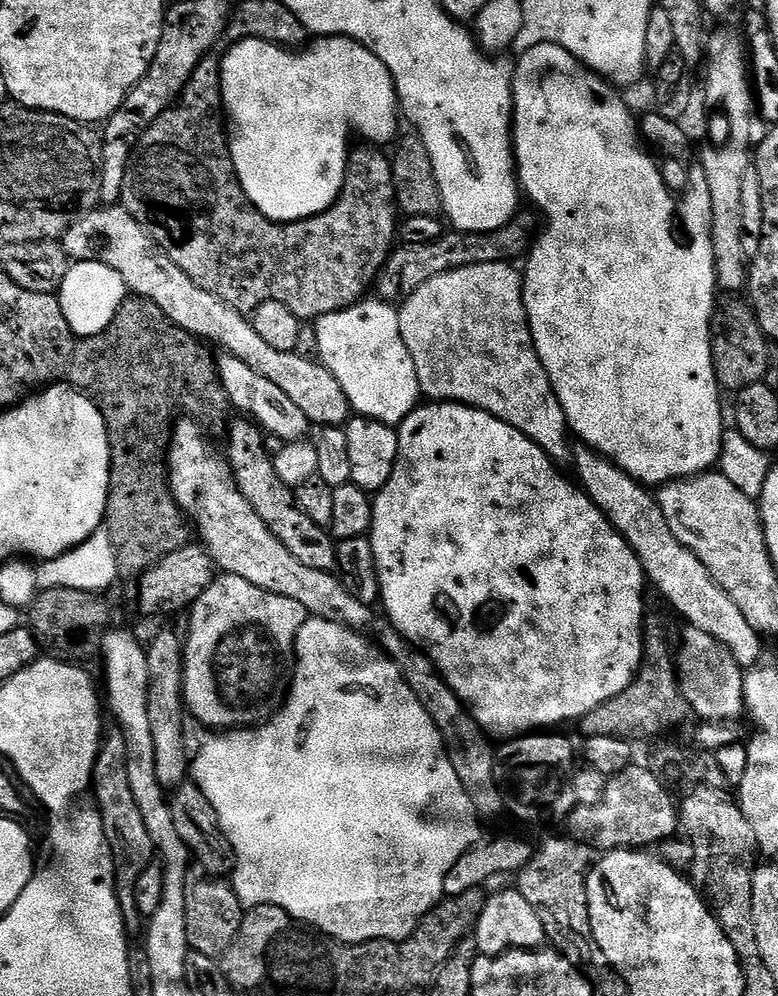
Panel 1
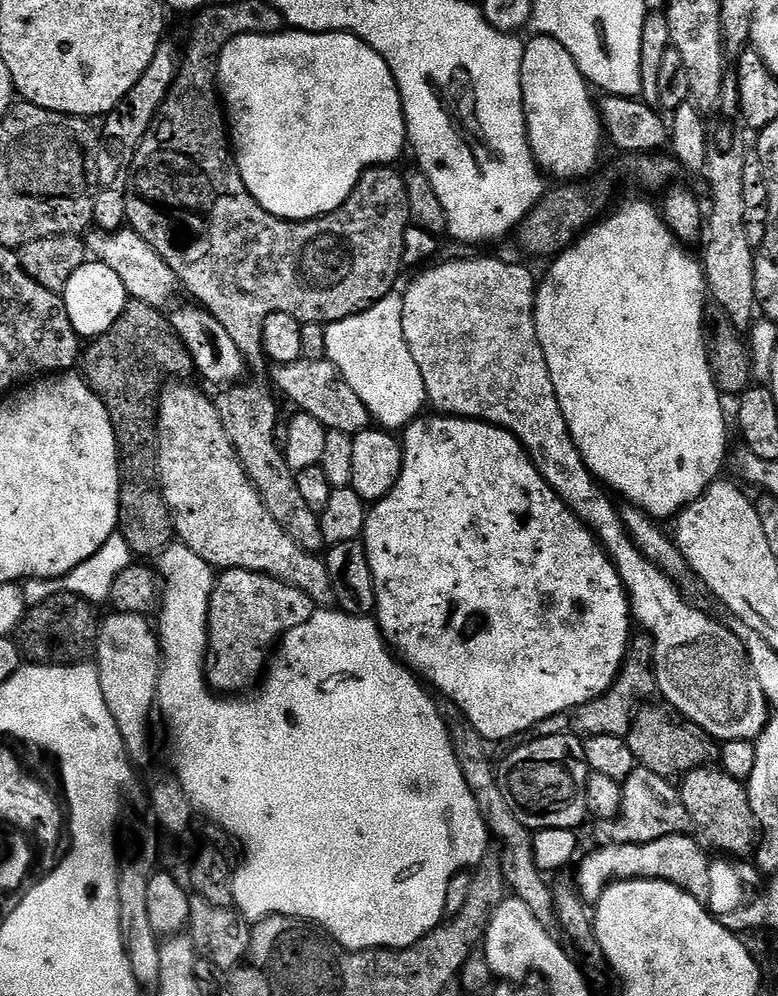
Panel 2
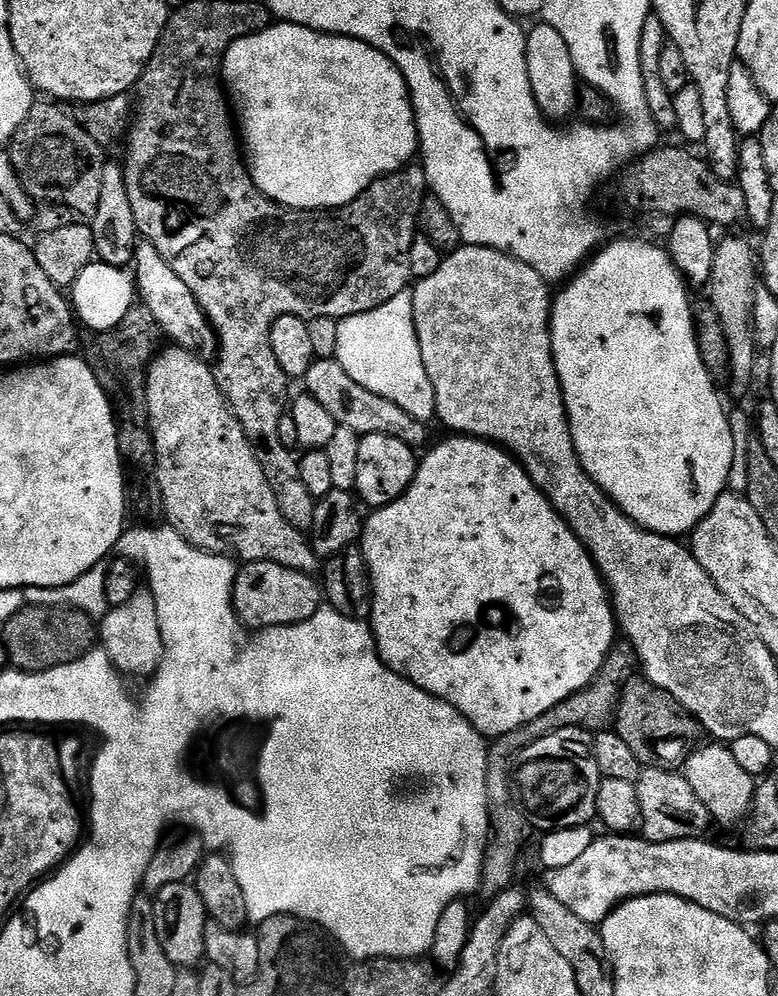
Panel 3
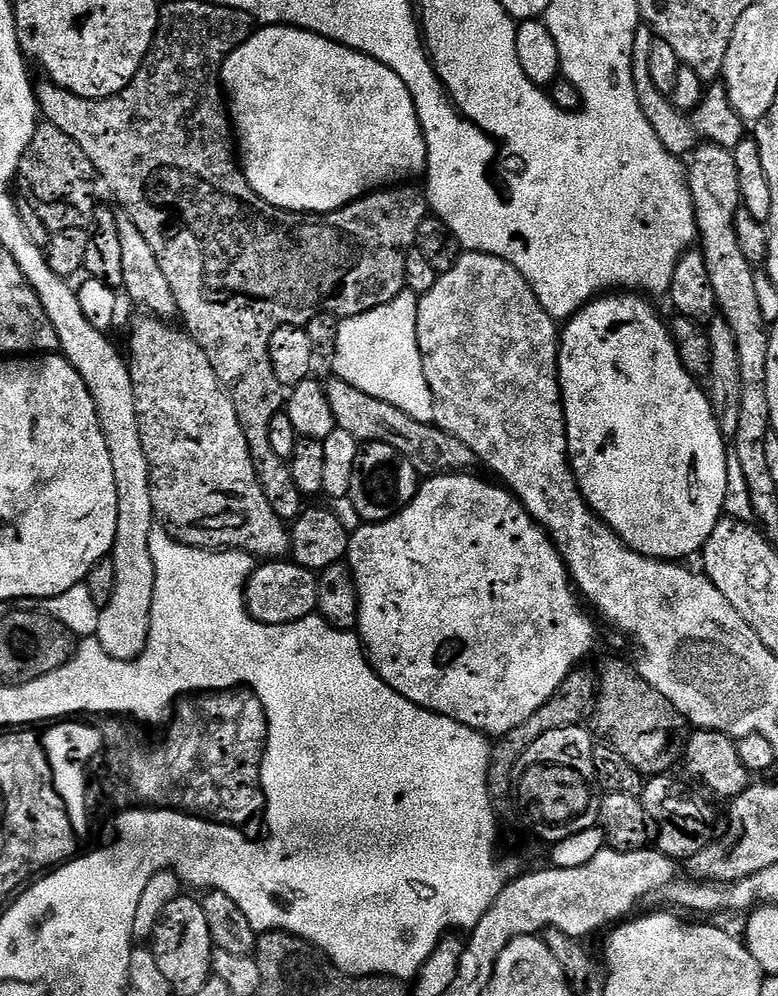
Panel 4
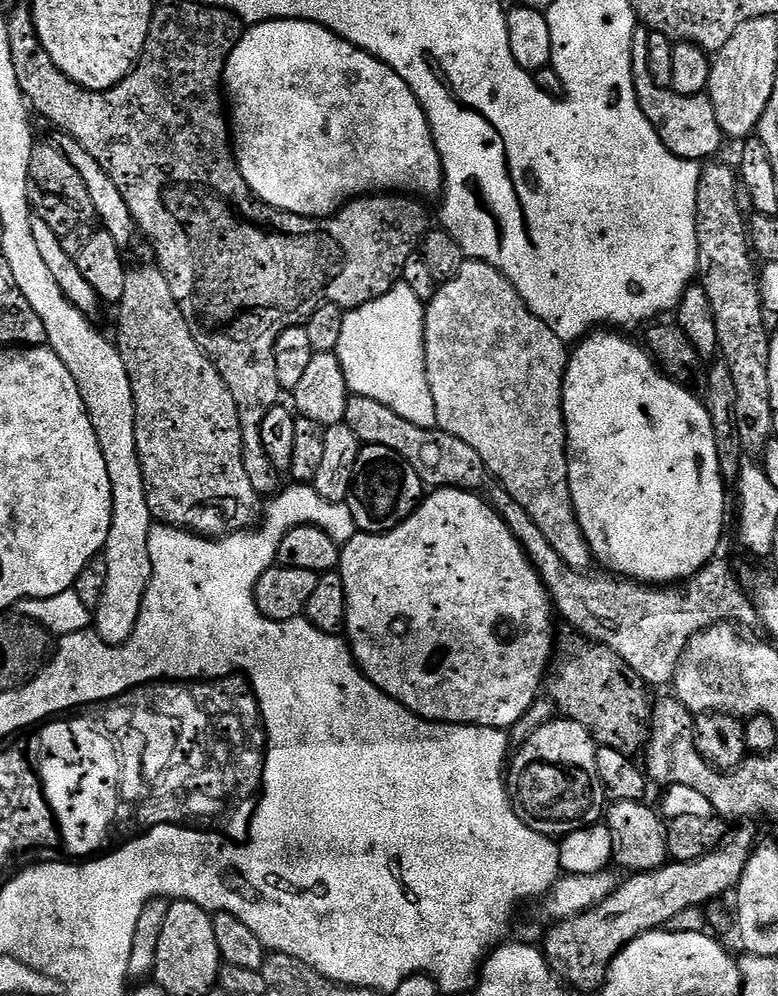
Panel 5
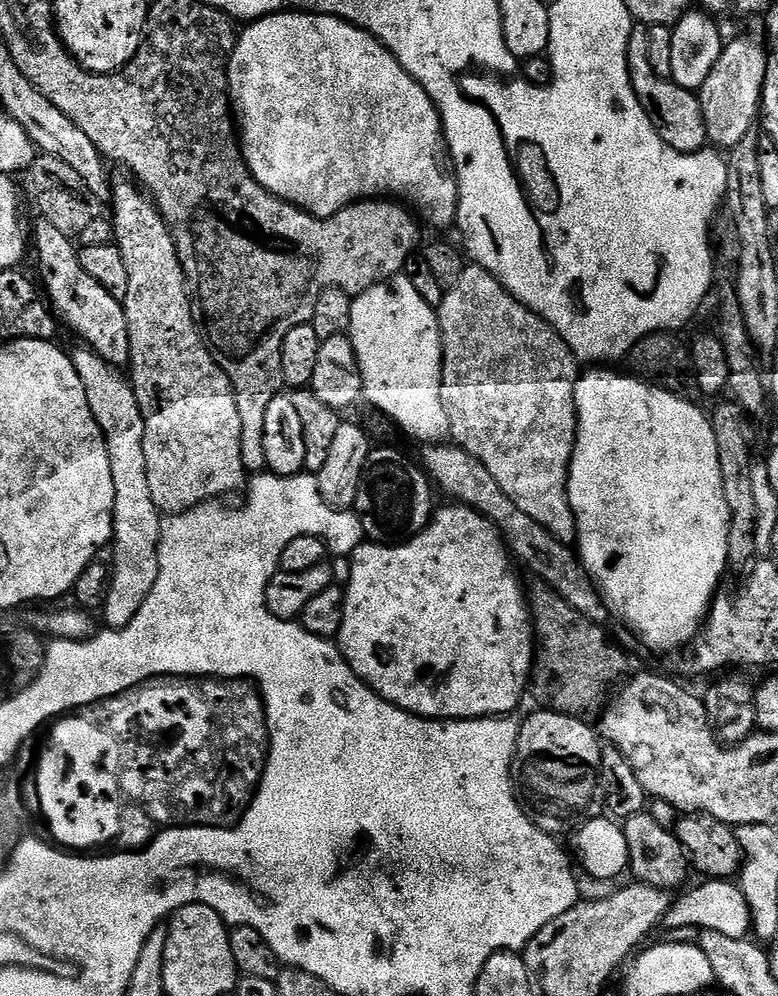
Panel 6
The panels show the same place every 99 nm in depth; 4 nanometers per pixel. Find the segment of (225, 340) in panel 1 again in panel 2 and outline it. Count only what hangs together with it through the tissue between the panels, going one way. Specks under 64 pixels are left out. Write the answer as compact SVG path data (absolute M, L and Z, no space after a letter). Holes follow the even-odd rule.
M125 226L119 232L101 232L92 230L89 236L86 236L86 248L89 253L92 252L99 263L110 266L118 278L122 278L122 286L126 286L129 297L133 300L141 300L150 306L164 310L168 307L176 296L176 291L181 291L182 285L176 279L174 270L166 266L164 259L156 253L154 246L146 242L130 226ZM301 358L298 362L282 364L271 370L272 380L277 388L275 391L281 397L284 395L293 404L293 409L310 414L310 418L318 418L318 422L322 422L322 426L328 431L340 431L353 436L365 431L371 425L372 419L365 404L358 394L354 394L354 390L333 366L331 360Z

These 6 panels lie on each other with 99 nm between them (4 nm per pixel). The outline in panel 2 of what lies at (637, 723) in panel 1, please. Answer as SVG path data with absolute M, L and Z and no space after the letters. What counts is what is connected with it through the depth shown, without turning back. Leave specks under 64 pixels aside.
M640 630L631 637L628 655L625 656L624 665L621 666L614 683L598 698L573 708L571 712L559 712L538 722L534 729L535 735L537 737L566 736L571 733L581 738L598 734L627 737L637 712L645 702L651 701L648 699L652 695L655 697L657 692L656 669L652 666L652 638L647 632Z

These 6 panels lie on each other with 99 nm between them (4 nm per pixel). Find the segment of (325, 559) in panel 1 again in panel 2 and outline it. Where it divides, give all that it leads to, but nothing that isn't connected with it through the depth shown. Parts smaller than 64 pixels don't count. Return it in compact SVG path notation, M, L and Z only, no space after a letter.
M256 384L242 387L229 387L221 391L224 393L220 397L218 395L215 397L214 403L222 426L232 439L232 445L240 455L244 469L252 477L252 484L260 491L266 510L270 510L270 514L284 527L286 534L290 534L290 538L298 542L300 548L305 552L319 553L321 551L319 548L325 547L319 515L310 510L310 506L306 506L306 501L302 499L302 494L296 485L295 475L283 476L286 468L282 463L281 449L278 447L278 432L276 436L277 397Z

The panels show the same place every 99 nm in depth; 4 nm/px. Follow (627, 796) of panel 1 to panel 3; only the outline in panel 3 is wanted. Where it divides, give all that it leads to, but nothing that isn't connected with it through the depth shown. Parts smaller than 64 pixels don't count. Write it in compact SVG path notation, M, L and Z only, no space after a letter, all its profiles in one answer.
M658 768L645 769L637 779L636 798L639 805L640 831L652 843L668 840L693 840L703 837L712 824L709 812L698 802L690 784L679 773Z

